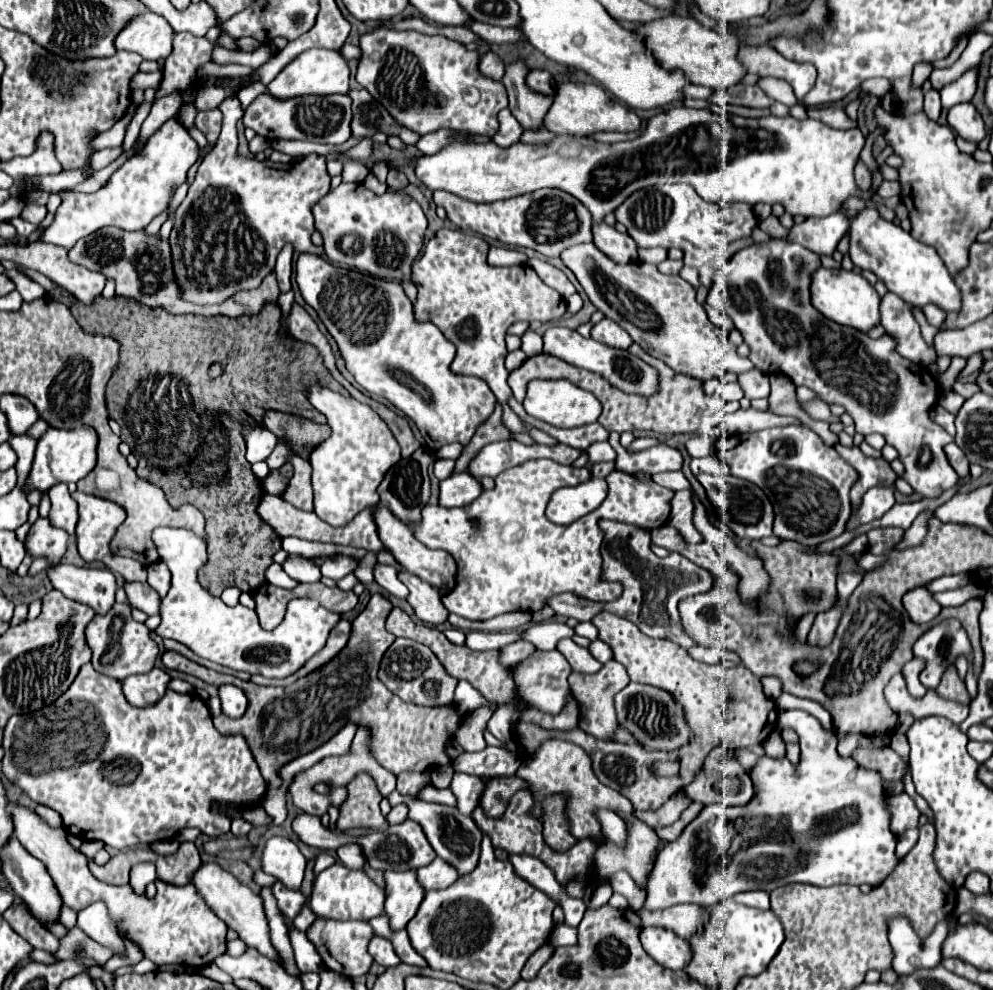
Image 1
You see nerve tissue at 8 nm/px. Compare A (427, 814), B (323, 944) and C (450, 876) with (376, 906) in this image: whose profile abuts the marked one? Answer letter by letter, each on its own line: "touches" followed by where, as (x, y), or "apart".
A: apart
B: touches (341, 920)
C: apart

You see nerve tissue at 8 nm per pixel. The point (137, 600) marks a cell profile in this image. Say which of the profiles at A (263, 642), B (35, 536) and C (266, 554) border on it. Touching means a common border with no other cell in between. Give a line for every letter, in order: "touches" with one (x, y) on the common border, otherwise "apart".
A: touches (160, 606)
B: apart
C: apart

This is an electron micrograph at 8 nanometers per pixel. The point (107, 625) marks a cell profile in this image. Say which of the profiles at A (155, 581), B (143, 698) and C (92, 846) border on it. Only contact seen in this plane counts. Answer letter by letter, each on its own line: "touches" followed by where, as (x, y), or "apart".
A: apart
B: touches (138, 673)
C: apart

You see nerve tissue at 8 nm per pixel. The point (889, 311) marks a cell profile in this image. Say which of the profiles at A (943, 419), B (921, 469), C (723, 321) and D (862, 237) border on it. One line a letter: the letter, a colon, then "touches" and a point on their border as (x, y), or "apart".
A: apart
B: touches (901, 355)
C: apart
D: touches (898, 296)

